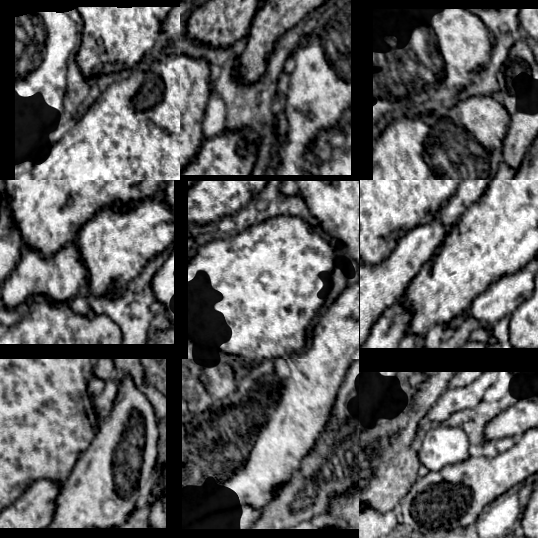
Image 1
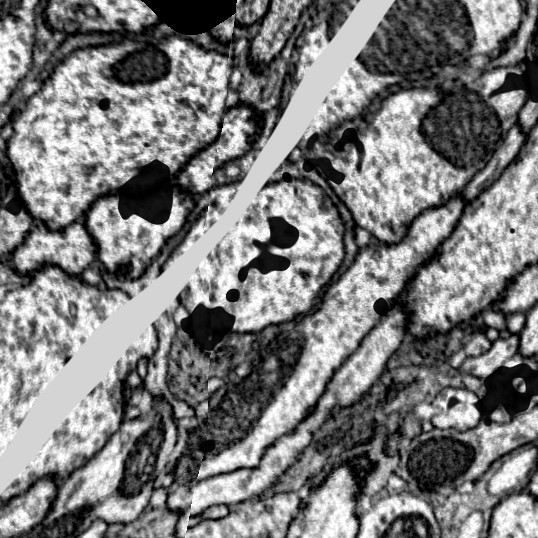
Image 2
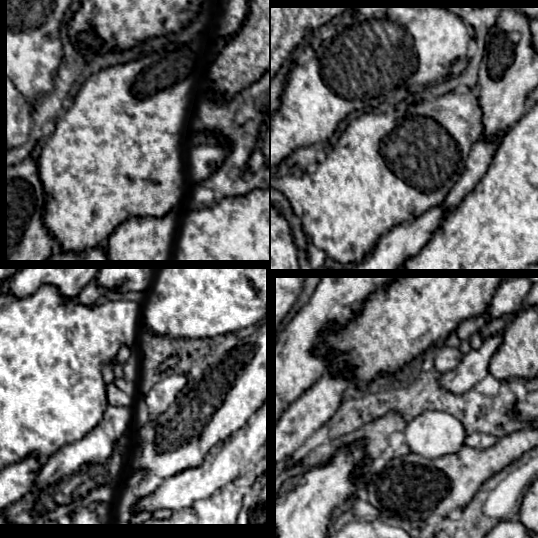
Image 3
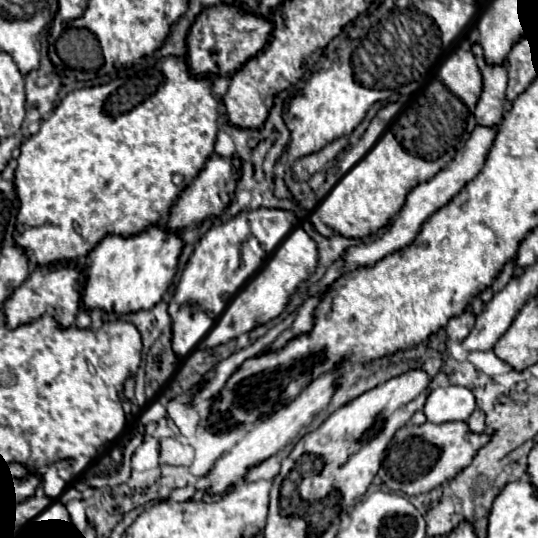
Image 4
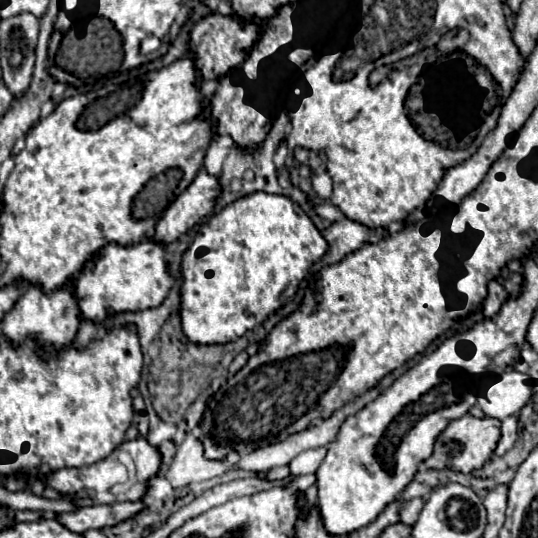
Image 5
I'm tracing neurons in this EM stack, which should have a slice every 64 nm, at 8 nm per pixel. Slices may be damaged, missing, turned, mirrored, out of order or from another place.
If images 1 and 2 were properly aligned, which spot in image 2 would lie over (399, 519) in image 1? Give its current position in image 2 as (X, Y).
(399, 473)

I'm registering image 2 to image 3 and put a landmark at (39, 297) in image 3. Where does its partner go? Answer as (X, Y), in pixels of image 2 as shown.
(41, 282)

